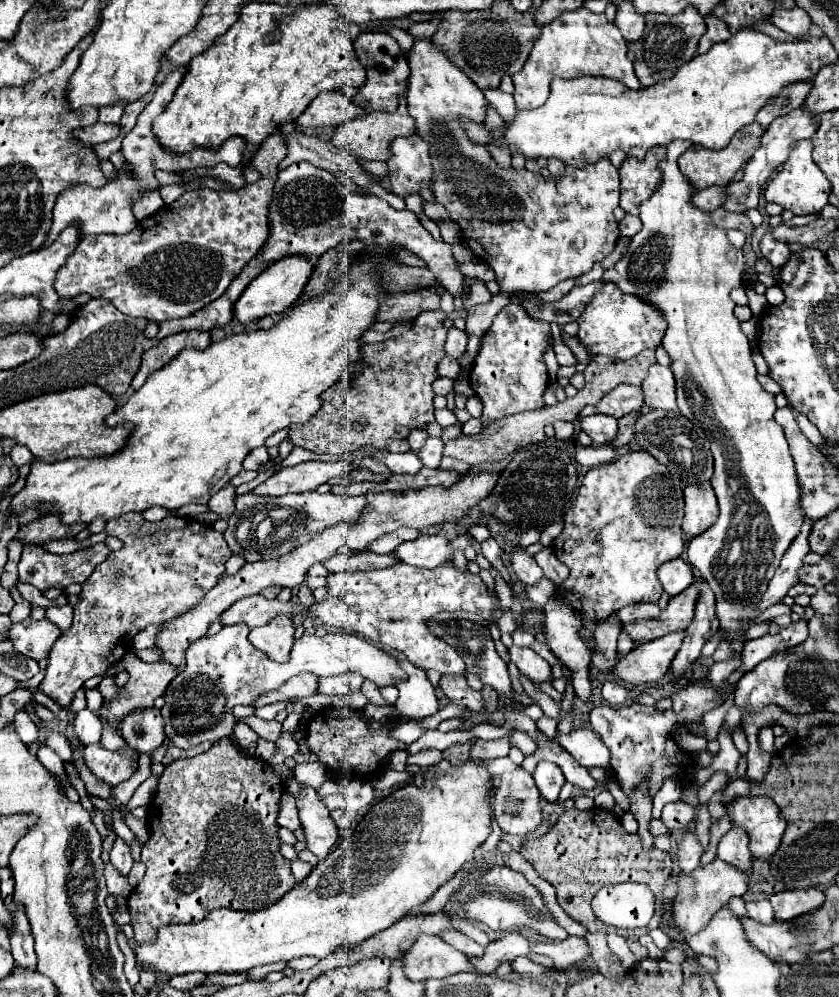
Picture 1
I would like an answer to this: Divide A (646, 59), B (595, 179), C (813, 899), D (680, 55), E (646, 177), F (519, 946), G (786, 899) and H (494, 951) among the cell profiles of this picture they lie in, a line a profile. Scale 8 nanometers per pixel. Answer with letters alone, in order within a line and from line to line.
A D
B
C G
E
F H

